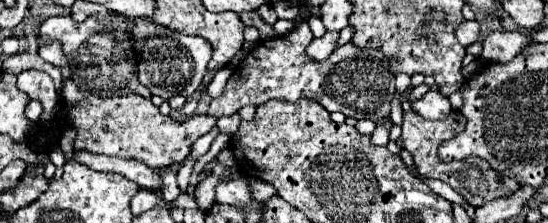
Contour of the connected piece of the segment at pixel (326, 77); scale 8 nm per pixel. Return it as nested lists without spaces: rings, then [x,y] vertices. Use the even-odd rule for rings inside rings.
[[[306,22],[292,28],[284,36],[260,40],[244,56],[240,66],[234,68],[222,96],[210,102],[206,114],[214,118],[232,116],[246,104],[260,106],[270,98],[290,102],[296,102],[300,98],[316,100],[328,112],[342,112],[346,116],[354,116],[356,120],[370,118],[378,122],[380,118],[390,114],[390,100],[396,86],[388,58],[382,54],[382,50],[360,48],[350,40],[338,46],[326,60],[316,62],[310,60],[306,54],[306,48],[312,40],[314,36]]]

